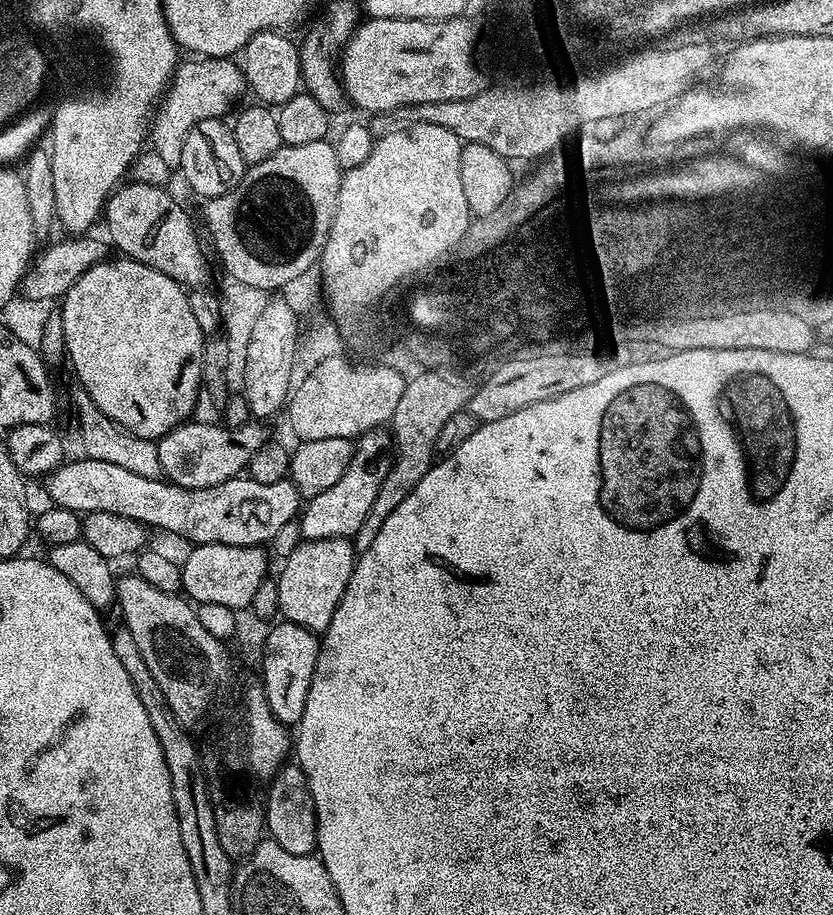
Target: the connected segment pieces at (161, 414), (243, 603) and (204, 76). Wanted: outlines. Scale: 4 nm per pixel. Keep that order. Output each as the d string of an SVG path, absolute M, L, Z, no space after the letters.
M109 258L103 264L86 270L86 274L82 274L82 278L78 278L78 282L74 282L74 286L70 286L68 293L62 297L58 314L62 318L64 327L64 351L67 363L72 363L72 368L76 371L77 378L80 379L77 380L79 387L84 388L86 394L90 394L94 406L98 406L98 410L102 410L102 414L106 414L106 418L118 422L118 426L122 426L138 438L159 441L161 436L174 430L179 424L185 423L195 413L196 400L202 395L202 356L206 334L200 329L198 321L190 311L188 292L184 285L174 282L174 278L166 278L166 274L137 260Z
M198 544L191 551L180 564L180 587L183 595L196 604L218 602L221 606L230 606L237 610L247 609L251 605L254 593L258 591L258 586L262 586L262 582L269 575L269 553L254 544Z
M188 58L172 73L171 81L162 97L162 103L155 109L154 119L150 124L150 144L156 151L156 156L168 167L168 170L179 169L182 162L182 146L186 142L186 134L198 122L203 120L215 120L223 117L224 111L232 104L232 99L245 89L244 75L240 72L239 63L228 58Z

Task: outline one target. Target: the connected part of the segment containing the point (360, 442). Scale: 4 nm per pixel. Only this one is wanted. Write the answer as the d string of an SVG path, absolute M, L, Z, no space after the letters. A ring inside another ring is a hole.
M373 430L360 436L355 441L350 466L346 466L346 474L330 486L330 490L322 490L322 494L311 497L303 505L299 513L300 534L304 540L321 540L322 538L338 538L346 536L352 538L358 526L374 503L374 497L378 495L378 486L386 478L394 463L394 445L392 437L387 431Z

